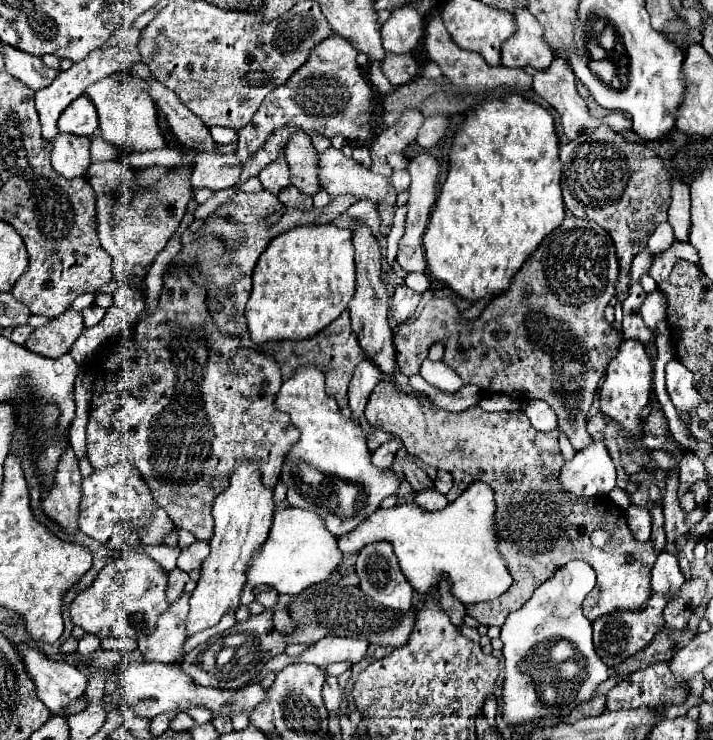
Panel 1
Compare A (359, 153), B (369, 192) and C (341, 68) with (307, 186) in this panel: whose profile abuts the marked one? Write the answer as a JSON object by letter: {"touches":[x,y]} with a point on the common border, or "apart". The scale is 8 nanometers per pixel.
{"A":"apart","B":{"touches":[317,170]},"C":{"touches":[290,136]}}

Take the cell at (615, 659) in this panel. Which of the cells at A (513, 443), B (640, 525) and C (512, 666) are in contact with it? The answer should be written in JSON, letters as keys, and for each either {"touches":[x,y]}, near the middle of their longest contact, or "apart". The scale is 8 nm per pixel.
{"A":{"touches":[624,608]},"B":"apart","C":{"touches":[592,640]}}

